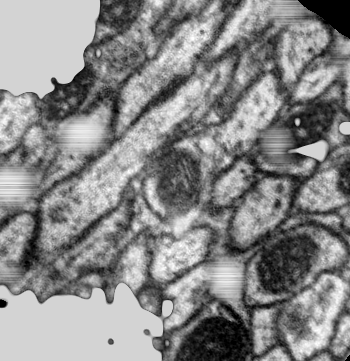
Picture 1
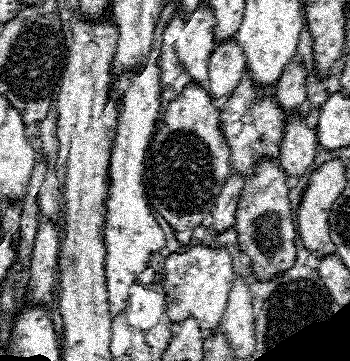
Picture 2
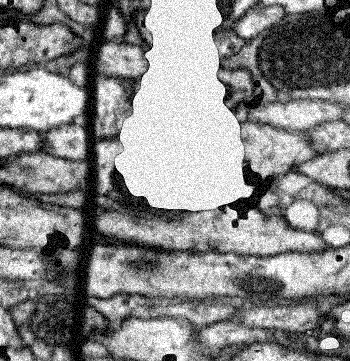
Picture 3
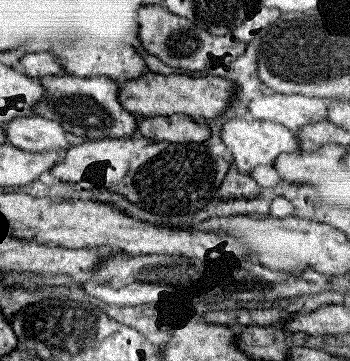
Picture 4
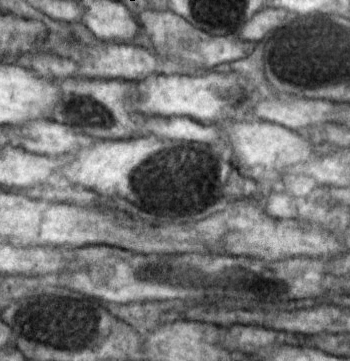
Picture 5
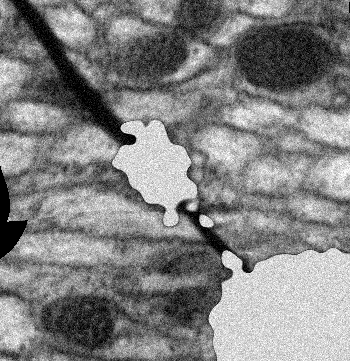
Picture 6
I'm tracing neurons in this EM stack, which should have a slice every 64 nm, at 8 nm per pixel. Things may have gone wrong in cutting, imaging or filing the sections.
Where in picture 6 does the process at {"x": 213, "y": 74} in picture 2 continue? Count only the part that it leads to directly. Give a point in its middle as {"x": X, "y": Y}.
{"x": 26, "y": 116}

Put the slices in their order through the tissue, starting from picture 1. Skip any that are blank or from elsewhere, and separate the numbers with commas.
1, 6, 4, 5, 3, 2

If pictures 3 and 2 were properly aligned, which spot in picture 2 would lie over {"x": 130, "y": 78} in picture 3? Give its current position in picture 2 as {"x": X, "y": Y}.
{"x": 282, "y": 145}

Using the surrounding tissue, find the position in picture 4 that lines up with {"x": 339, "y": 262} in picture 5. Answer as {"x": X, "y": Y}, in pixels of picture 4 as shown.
{"x": 339, "y": 262}

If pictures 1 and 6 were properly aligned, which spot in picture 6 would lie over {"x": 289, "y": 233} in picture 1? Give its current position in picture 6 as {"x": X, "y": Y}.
{"x": 123, "y": 73}

